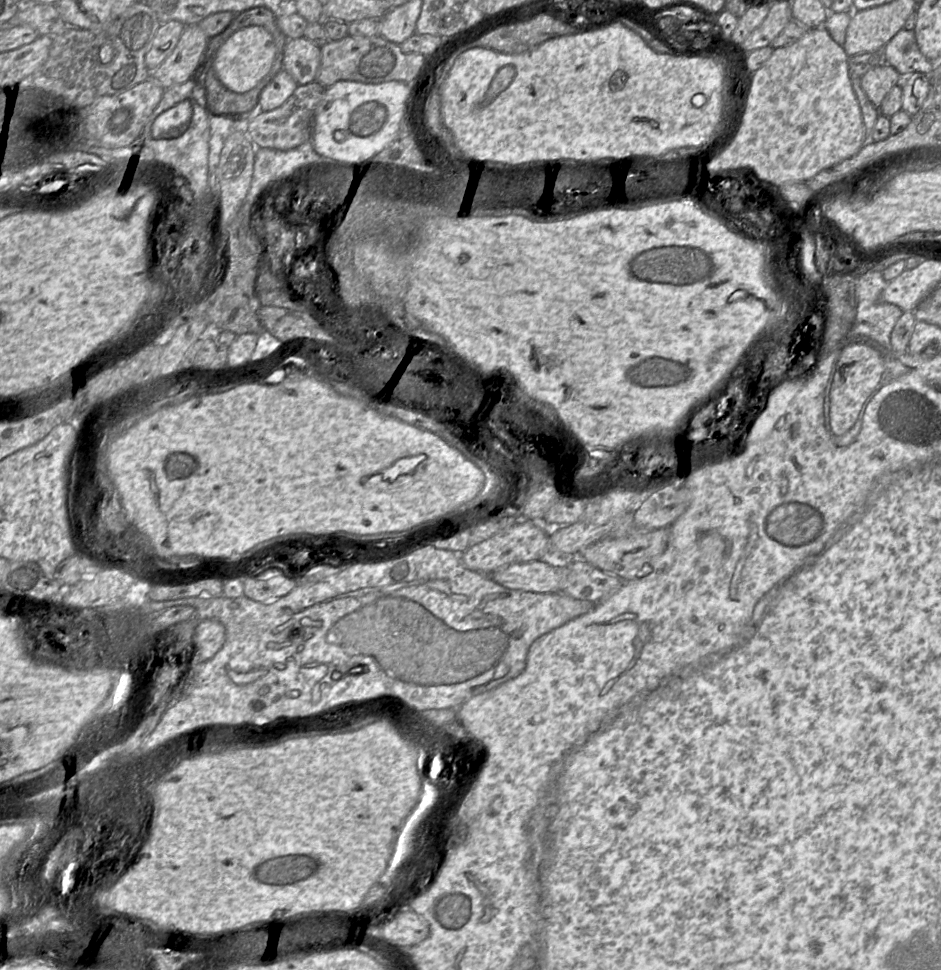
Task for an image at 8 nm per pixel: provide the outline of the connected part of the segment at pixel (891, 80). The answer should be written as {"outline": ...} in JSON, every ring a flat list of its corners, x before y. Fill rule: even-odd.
{"outline":[[888,64,875,67,861,77,864,92,877,108,892,87,898,84,900,84,900,74]]}

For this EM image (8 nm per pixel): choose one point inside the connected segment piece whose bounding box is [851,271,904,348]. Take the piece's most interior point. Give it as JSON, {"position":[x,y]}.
{"position":[876,320]}

